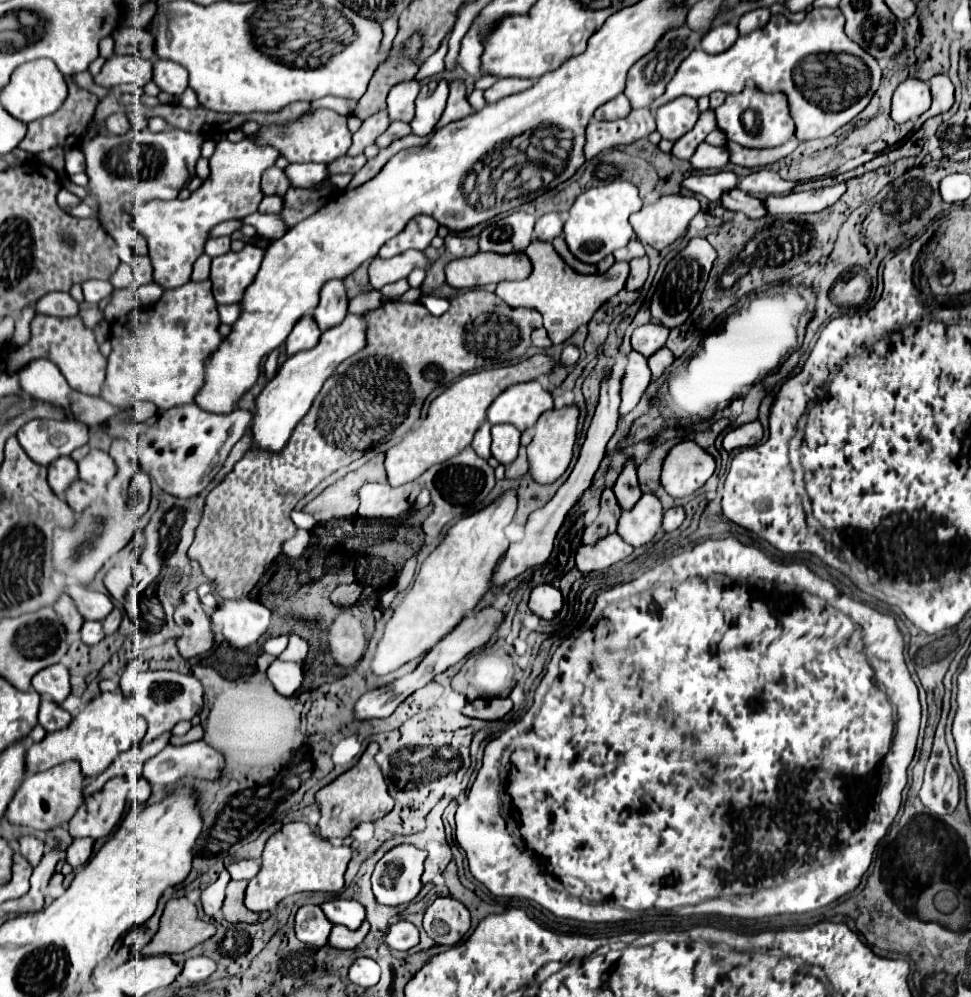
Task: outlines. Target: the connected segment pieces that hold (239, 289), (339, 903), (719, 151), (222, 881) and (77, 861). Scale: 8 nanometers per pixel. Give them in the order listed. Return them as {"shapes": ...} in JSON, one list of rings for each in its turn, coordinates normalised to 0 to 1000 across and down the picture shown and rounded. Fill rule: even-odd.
{"shapes":[[[[253,245],[247,253],[235,253],[218,261],[218,295],[225,305],[245,305],[251,299],[251,291],[262,283],[272,251]]],[[[340,903],[332,907],[332,913],[342,927],[352,927],[358,933],[369,933],[375,925],[375,911],[365,903]]],[[[723,142],[717,148],[717,154],[711,158],[711,164],[717,171],[742,171],[752,162],[752,150],[750,146],[731,146],[727,142]]],[[[229,873],[227,881],[208,895],[208,911],[210,911],[212,919],[222,919],[227,915],[229,905],[231,905],[231,893],[233,893],[235,885],[237,885],[237,877],[233,873]]],[[[95,841],[76,843],[76,845],[70,849],[70,853],[68,853],[68,865],[70,865],[76,873],[84,871],[87,865],[91,865],[93,859],[95,859],[95,847],[97,847]]]]}

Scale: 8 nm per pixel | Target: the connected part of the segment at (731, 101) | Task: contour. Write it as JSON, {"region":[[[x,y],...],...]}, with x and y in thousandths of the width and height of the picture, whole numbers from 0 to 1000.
{"region":[[[768,86],[762,94],[752,94],[746,104],[737,108],[737,118],[739,128],[748,134],[750,142],[758,142],[768,148],[805,146],[818,134],[818,122],[812,114],[807,94],[785,94],[774,86]]]}

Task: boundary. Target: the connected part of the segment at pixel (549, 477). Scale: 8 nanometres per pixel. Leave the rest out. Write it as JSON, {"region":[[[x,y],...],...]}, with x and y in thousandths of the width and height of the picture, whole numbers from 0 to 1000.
{"region":[[[581,407],[577,411],[560,413],[552,427],[550,427],[550,439],[544,445],[544,475],[554,485],[568,485],[573,483],[585,469],[589,461],[589,451],[593,443],[593,423],[595,423],[595,409],[593,407]]]}

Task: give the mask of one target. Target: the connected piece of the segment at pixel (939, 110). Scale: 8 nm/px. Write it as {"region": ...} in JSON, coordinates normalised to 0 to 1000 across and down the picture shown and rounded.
{"region":[[[974,74],[958,78],[958,90],[960,90],[960,106],[956,112],[950,114],[950,118],[943,122],[943,128],[947,128],[956,118],[962,118],[966,114],[972,114],[982,104],[982,86]]]}

